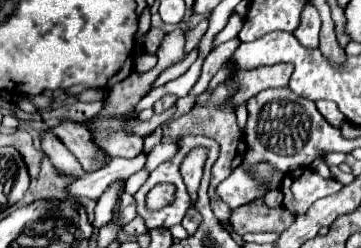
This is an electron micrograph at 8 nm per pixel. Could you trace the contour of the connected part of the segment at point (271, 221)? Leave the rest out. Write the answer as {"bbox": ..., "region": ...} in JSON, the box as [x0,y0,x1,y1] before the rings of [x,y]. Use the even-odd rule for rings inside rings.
{"bbox":[233,202,295,232],"region":[[[255,202],[251,206],[235,210],[233,218],[233,230],[235,232],[283,232],[295,216],[285,210],[283,206],[279,208],[269,208],[261,202]]]}

